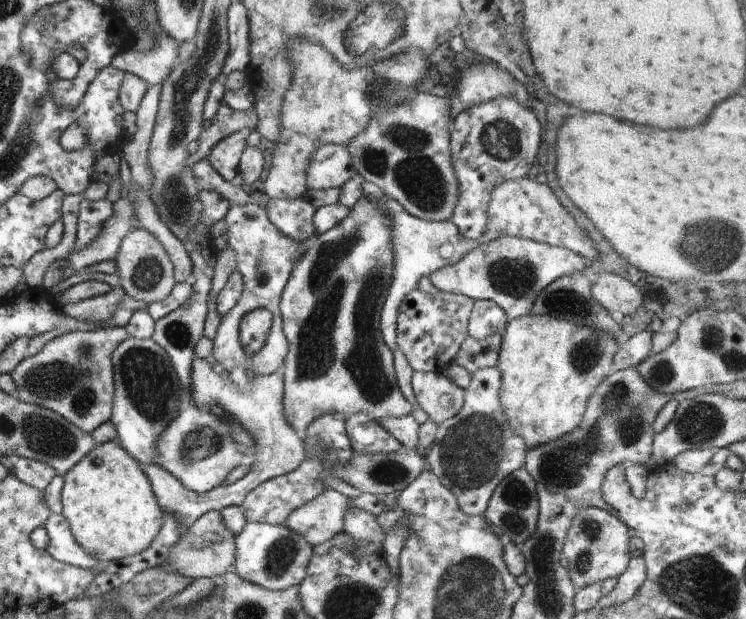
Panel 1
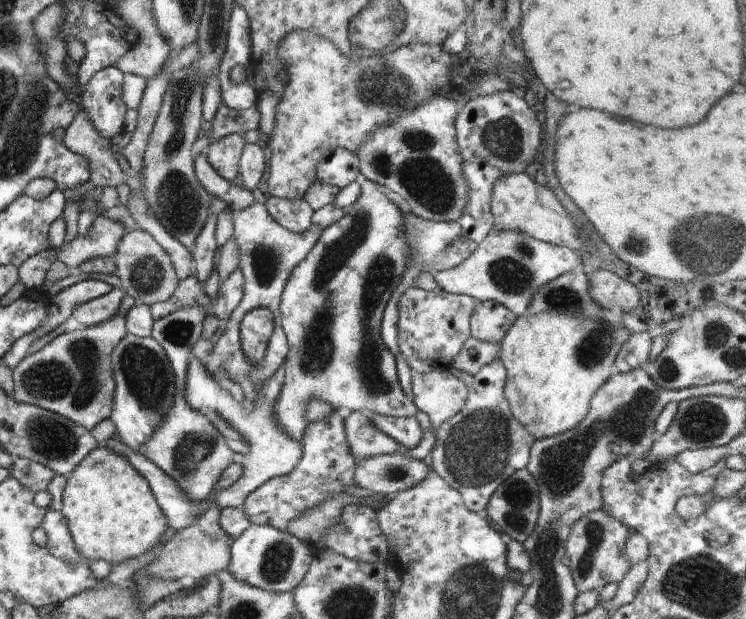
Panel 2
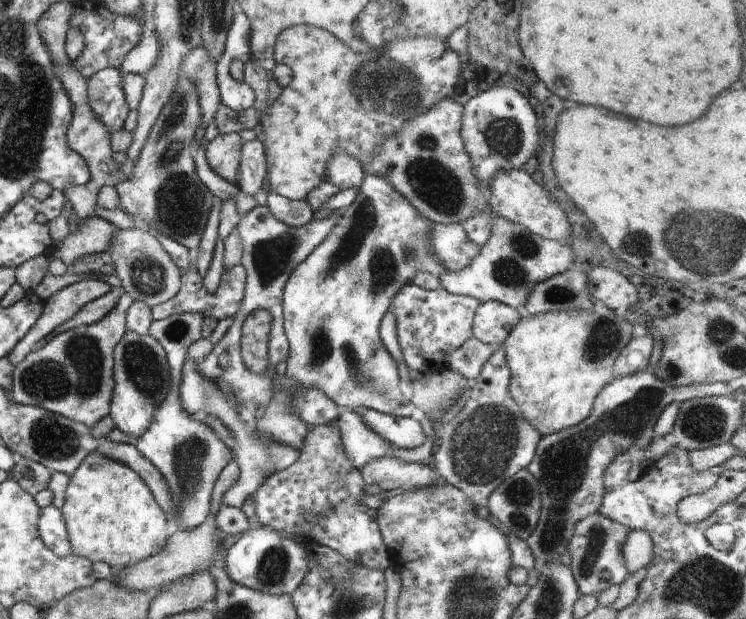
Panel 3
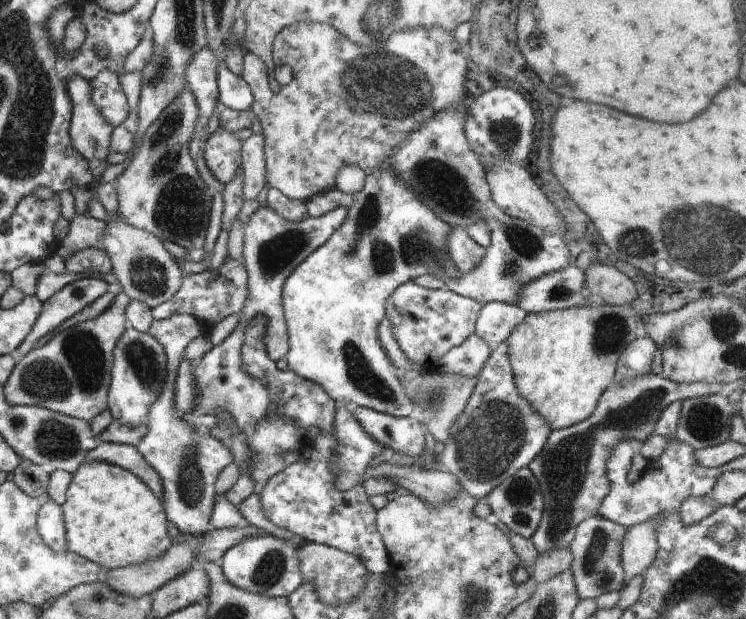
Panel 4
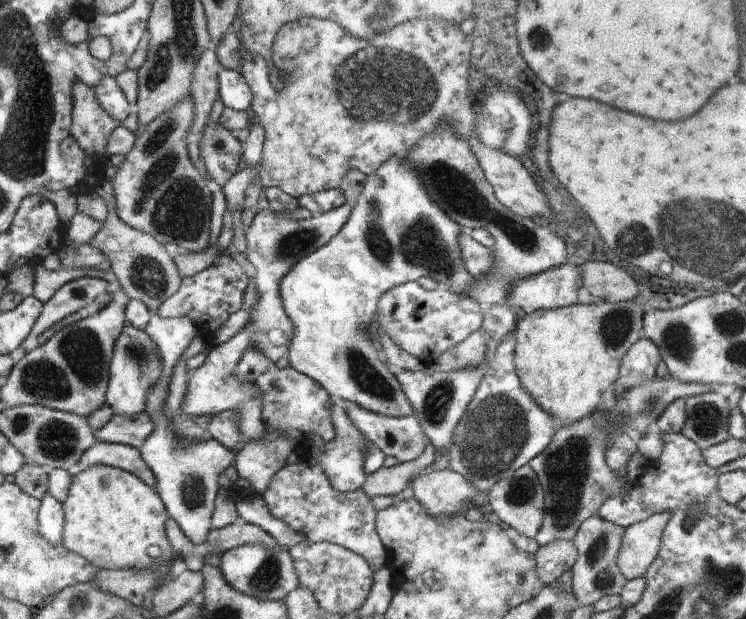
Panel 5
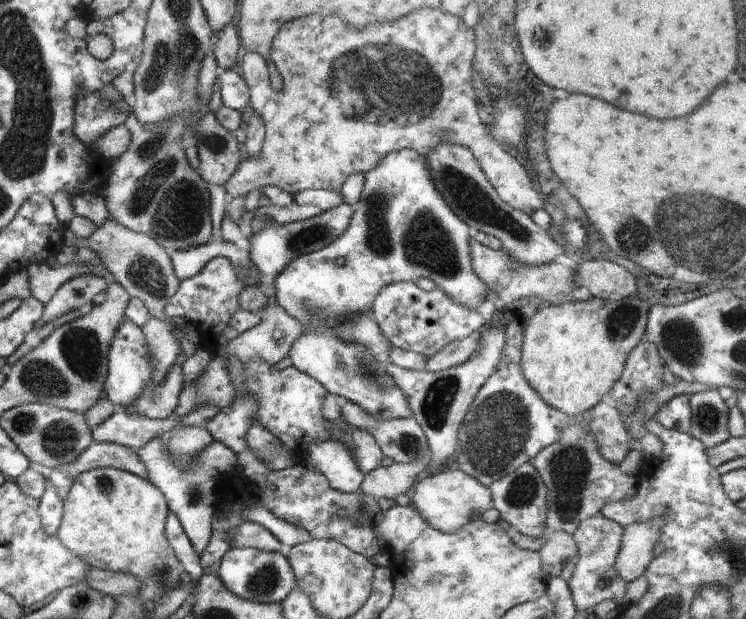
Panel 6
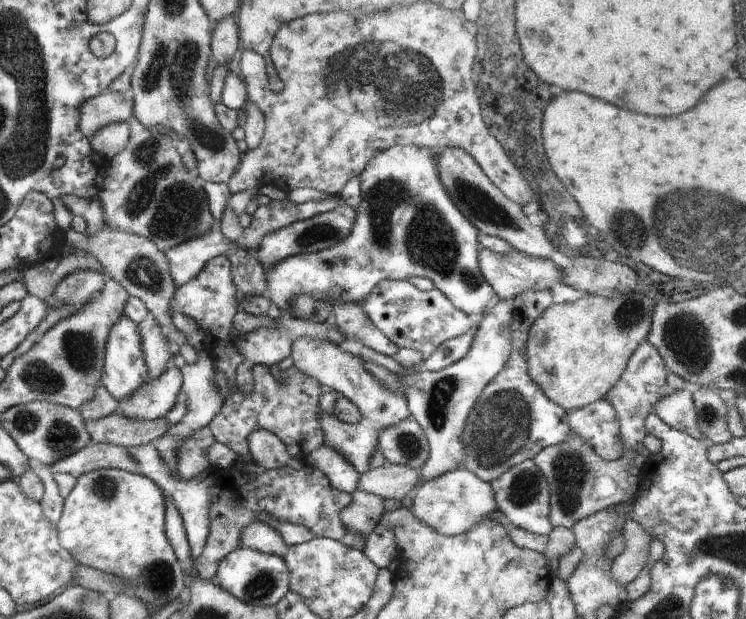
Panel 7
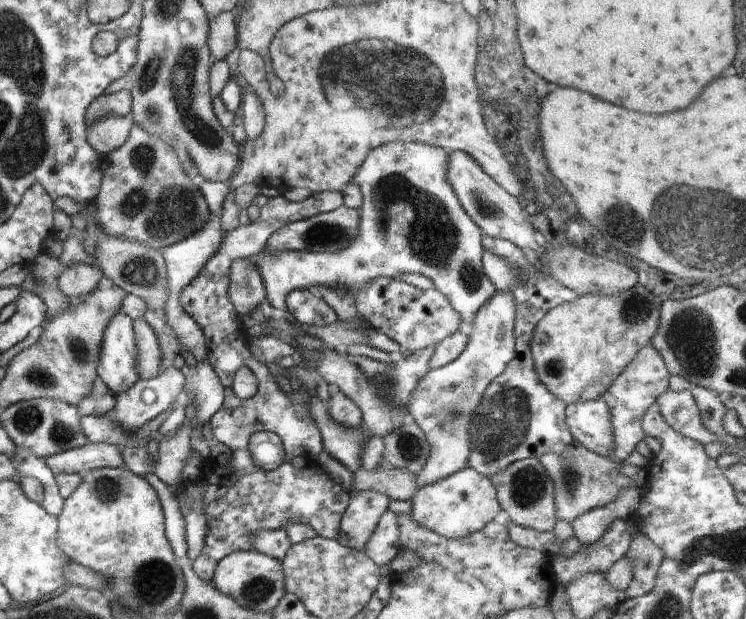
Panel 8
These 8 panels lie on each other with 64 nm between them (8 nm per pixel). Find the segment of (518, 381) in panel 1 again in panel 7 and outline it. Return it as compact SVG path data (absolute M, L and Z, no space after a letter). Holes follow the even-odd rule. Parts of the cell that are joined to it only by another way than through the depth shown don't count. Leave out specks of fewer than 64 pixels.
M637 289L615 299L586 293L574 302L554 303L530 327L525 350L529 375L540 385L544 394L566 412L604 399L608 390L619 381L636 347L646 340L651 331L656 303L652 297L648 298Z

